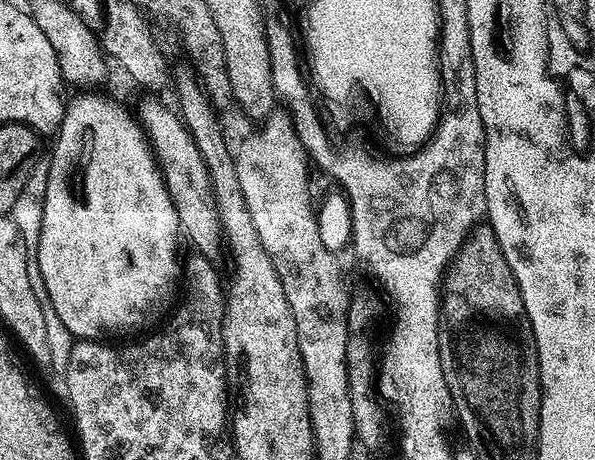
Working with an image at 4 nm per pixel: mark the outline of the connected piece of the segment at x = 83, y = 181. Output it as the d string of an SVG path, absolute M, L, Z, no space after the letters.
M79 94L75 101L67 104L63 125L59 127L57 139L54 141L55 149L51 152L51 164L46 165L45 210L41 218L41 238L37 250L41 278L45 278L46 303L51 304L53 310L57 310L57 318L61 318L65 330L69 330L75 340L102 341L104 338L115 338L111 336L127 336L130 332L153 323L162 314L163 307L170 302L175 280L177 284L177 277L181 272L181 255L179 256L178 252L181 229L177 210L169 198L169 190L151 152L151 145L147 143L143 129L139 127L138 119L132 113L130 116L121 105L99 95L103 94Z

